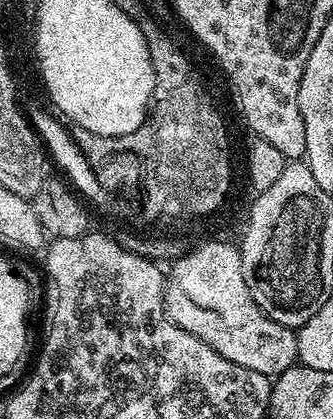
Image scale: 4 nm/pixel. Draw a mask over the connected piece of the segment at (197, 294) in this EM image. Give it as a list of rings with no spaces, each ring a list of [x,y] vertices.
[[[209,244],[201,251],[187,251],[171,266],[166,276],[166,313],[170,321],[188,334],[194,334],[228,362],[256,370],[271,378],[295,367],[298,358],[298,334],[280,322],[268,318],[252,298],[242,273],[242,253],[221,244]]]

